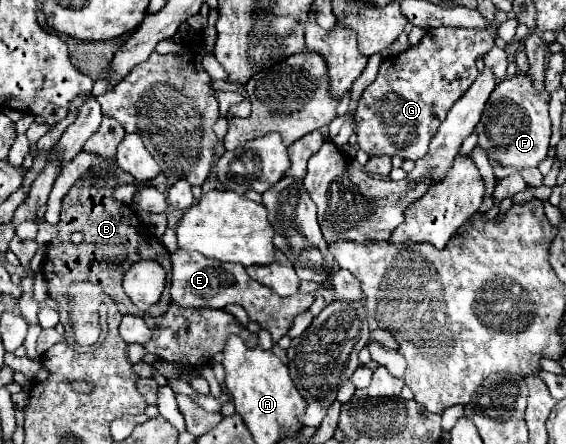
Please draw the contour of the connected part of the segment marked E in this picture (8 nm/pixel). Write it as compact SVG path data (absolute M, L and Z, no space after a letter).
M174 251L172 253L172 287L170 287L174 303L180 307L212 307L222 309L224 305L238 303L246 309L250 321L260 323L262 329L270 331L272 339L278 341L282 335L288 333L292 327L292 321L298 313L306 311L310 307L308 293L296 293L290 297L280 297L268 287L260 285L258 281L250 279L246 269L238 263L216 263L212 259L206 259L200 253L188 253L188 251Z

